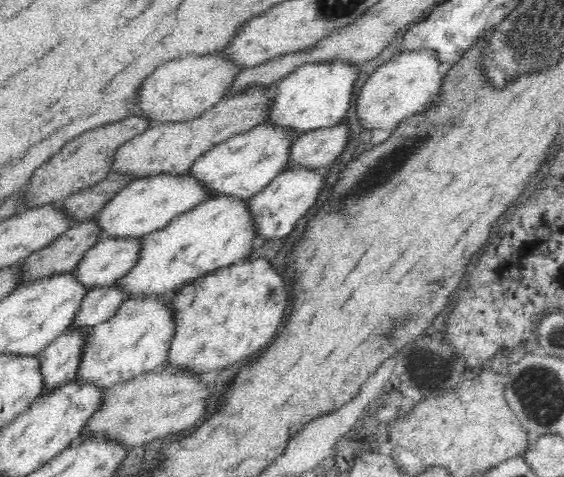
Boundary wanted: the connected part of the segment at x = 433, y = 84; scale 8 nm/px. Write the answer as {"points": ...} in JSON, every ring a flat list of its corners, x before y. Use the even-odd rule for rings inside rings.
{"points":[[416,49,413,52,402,51,378,66,356,95,354,115,358,119,358,125,362,129,396,129,403,119,418,115,418,113,422,113,422,110,428,109,438,97,440,85,442,85,443,77,438,70,440,63,436,54,431,49]]}

